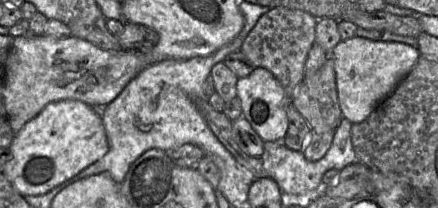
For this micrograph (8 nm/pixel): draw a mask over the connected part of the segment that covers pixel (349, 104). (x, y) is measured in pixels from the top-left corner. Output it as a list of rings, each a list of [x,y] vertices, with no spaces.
[[[353,37],[340,41],[329,54],[334,60],[341,112],[351,123],[361,123],[389,96],[421,56],[412,45]]]

